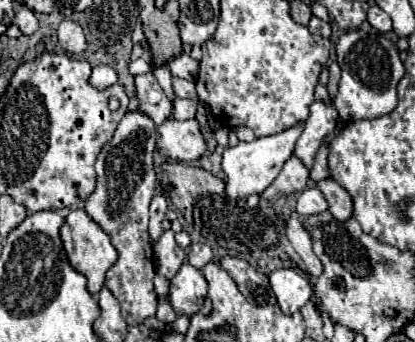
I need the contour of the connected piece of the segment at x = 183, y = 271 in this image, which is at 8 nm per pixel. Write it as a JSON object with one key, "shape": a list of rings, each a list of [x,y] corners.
{"shape":[[[183,263],[179,273],[171,279],[171,293],[169,303],[177,315],[195,315],[203,299],[207,297],[207,281],[199,269],[189,263]]]}

